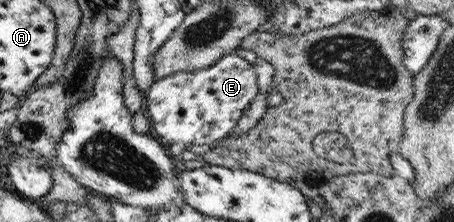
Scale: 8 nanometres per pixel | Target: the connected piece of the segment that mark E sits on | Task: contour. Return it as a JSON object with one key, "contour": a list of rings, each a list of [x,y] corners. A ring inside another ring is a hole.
{"contour":[[[236,53],[220,57],[212,66],[195,71],[178,71],[173,75],[162,77],[153,81],[146,91],[147,96],[143,97],[142,108],[149,120],[149,133],[157,138],[161,145],[167,149],[170,145],[188,143],[188,145],[205,145],[214,143],[225,137],[242,111],[249,107],[249,104],[258,94],[257,76],[254,64],[237,56]]]}

